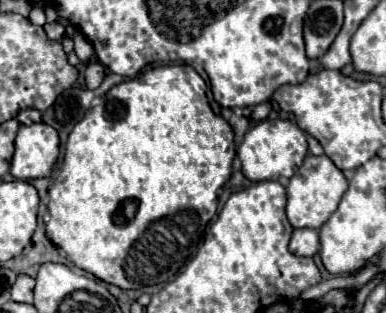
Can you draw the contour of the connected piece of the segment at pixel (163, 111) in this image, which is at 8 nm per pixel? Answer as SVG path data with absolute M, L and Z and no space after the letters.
M188 64L150 68L144 74L136 76L134 80L126 80L110 88L102 98L102 104L90 108L88 114L70 132L60 176L56 176L50 188L50 222L46 224L46 236L66 254L70 262L74 262L84 272L90 272L108 284L114 284L124 290L166 284L196 256L196 250L206 232L206 224L214 218L218 210L218 190L228 182L232 174L234 154L236 154L234 132L222 116L216 116L212 112L206 96L206 82L202 80L202 76Z

